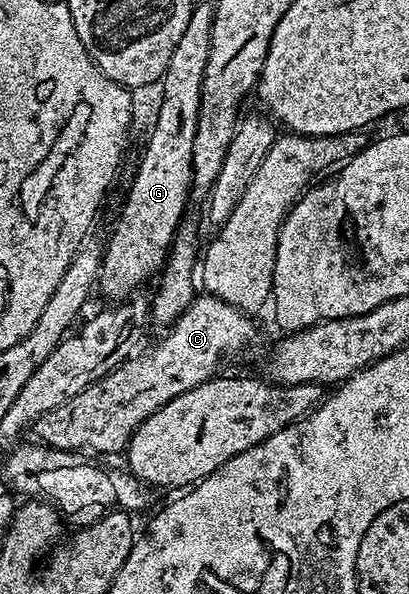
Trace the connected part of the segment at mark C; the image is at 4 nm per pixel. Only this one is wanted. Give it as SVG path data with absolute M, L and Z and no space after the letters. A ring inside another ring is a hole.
M200 293L193 298L192 304L188 306L180 316L177 317L176 322L167 328L168 331L152 348L149 349L145 355L139 353L133 354L131 357L124 360L115 371L108 375L102 376L98 382L90 384L86 389L82 389L82 393L78 393L78 397L74 397L70 401L66 401L66 405L58 405L57 408L50 409L49 412L38 416L31 424L30 431L36 435L35 438L41 444L47 445L58 451L70 451L73 453L81 453L80 451L97 451L100 455L112 455L115 451L123 452L128 446L128 442L132 439L132 434L136 432L138 427L141 427L144 422L158 409L162 409L162 405L166 405L170 401L174 401L174 397L182 397L182 393L186 393L190 389L194 389L198 385L202 385L206 381L217 378L221 374L220 366L223 365L227 359L236 359L243 353L247 347L252 347L256 343L256 327L252 324L253 316L251 314L239 311L234 305L230 305L226 301L222 301L218 297L207 293Z

